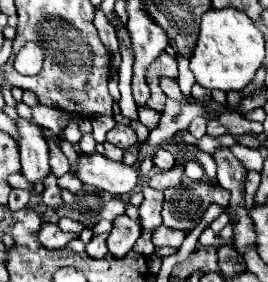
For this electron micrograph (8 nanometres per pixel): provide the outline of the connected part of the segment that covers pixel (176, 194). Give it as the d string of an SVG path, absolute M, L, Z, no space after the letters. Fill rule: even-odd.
M208 180L166 188L162 222L172 230L188 232L200 222L202 214L212 202L226 208L226 200L230 200L230 194L224 188L218 188L218 184L212 184Z

